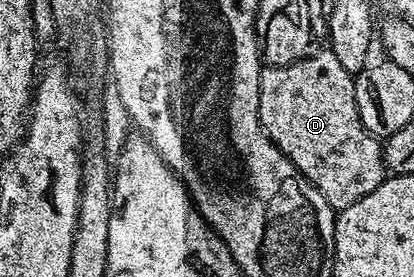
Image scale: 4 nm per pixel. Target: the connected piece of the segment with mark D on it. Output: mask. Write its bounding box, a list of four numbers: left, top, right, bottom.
[258,49,386,211]

